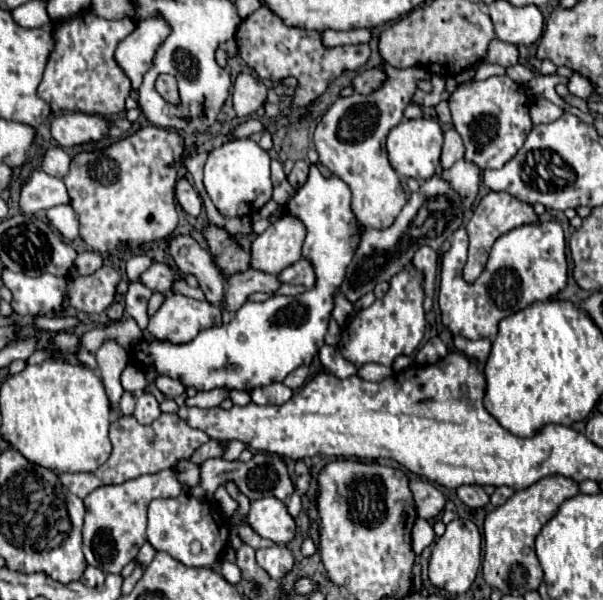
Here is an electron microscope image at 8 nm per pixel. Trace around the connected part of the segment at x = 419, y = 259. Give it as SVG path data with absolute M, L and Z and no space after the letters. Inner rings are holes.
M428 245L420 247L412 259L412 263L416 265L416 269L424 271L426 281L424 281L424 289L426 289L426 301L424 301L424 309L432 311L432 295L434 295L434 279L436 279L436 269L438 269L438 257L436 251Z

